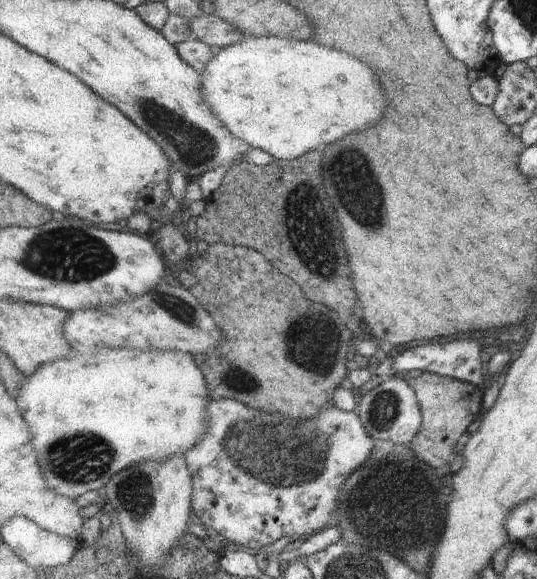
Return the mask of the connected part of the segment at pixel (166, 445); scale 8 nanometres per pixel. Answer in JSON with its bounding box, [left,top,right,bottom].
[17,348,211,499]

